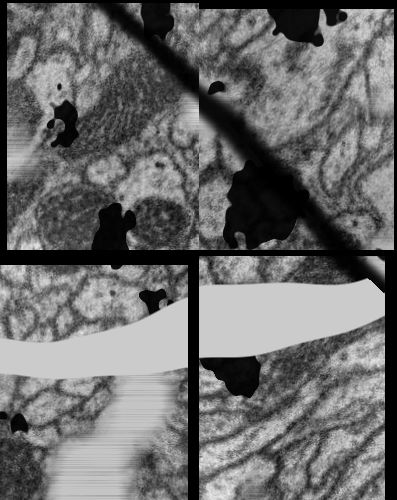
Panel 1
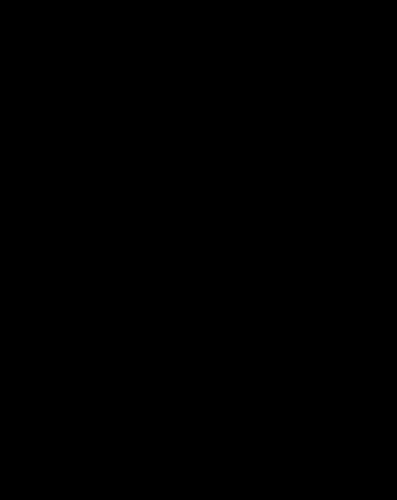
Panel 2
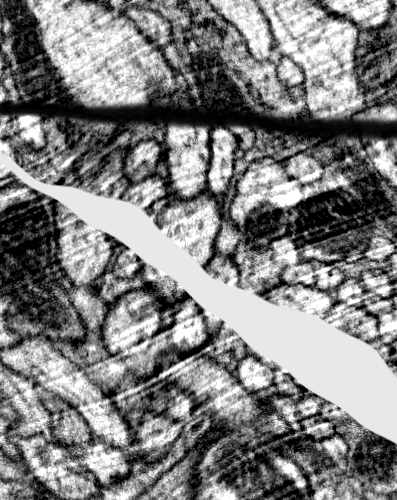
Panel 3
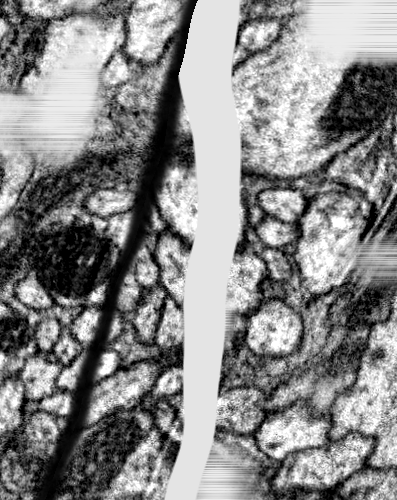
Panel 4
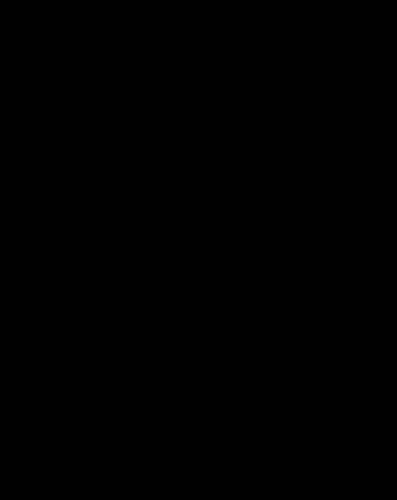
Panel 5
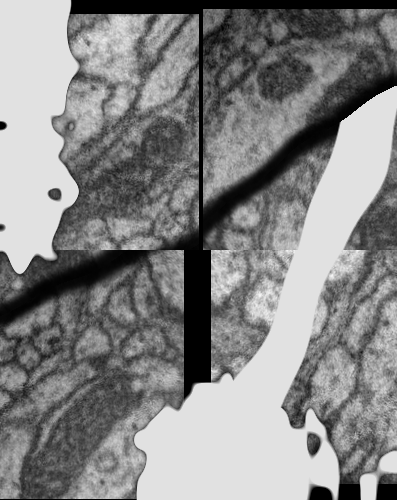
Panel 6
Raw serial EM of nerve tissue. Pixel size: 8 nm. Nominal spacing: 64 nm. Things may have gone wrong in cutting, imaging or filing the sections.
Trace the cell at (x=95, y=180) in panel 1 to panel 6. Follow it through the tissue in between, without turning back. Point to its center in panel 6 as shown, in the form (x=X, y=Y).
(x=120, y=228)

